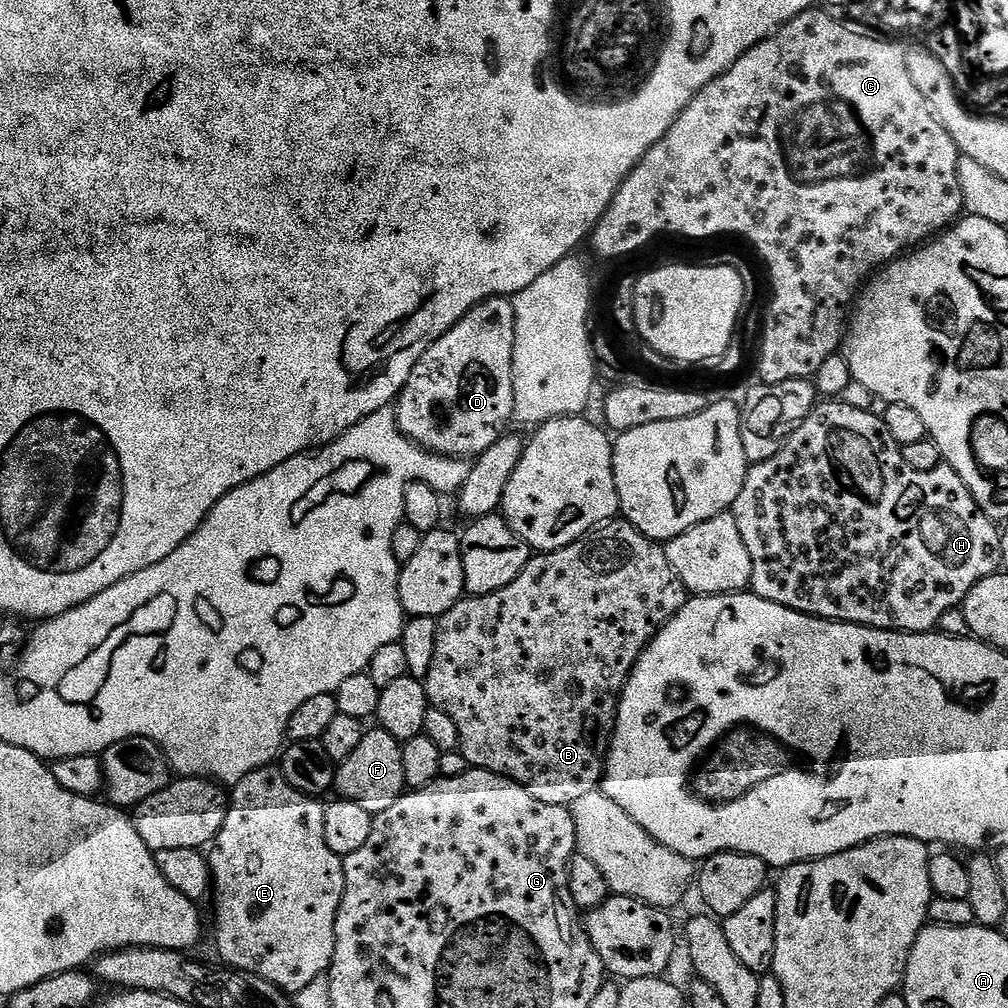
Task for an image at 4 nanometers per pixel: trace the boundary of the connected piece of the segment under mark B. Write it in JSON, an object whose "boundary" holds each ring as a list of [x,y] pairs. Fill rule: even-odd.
{"boundary":[[[623,518],[601,524],[582,538],[570,542],[570,546],[533,555],[522,574],[518,574],[518,578],[514,578],[510,586],[502,586],[502,590],[494,590],[494,594],[485,596],[465,595],[446,615],[439,617],[434,660],[430,662],[428,676],[422,682],[428,695],[428,703],[431,707],[442,710],[442,714],[447,714],[454,726],[458,726],[458,750],[466,758],[468,765],[521,784],[523,788],[530,790],[530,794],[534,794],[534,798],[538,798],[538,802],[546,802],[550,806],[570,806],[578,802],[578,798],[583,798],[585,794],[595,792],[601,787],[605,756],[612,739],[612,729],[616,727],[616,708],[620,704],[624,683],[627,682],[638,658],[648,647],[648,641],[655,636],[656,629],[674,618],[674,614],[678,614],[678,610],[689,598],[688,589],[674,574],[659,543],[641,534],[633,524]]]}

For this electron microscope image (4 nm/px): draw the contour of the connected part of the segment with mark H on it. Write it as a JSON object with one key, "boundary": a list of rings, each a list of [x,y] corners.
{"boundary":[[[843,402],[817,403],[816,407],[812,409],[812,413],[789,434],[787,442],[782,446],[782,450],[778,450],[778,454],[774,454],[774,458],[749,467],[746,482],[742,486],[742,494],[738,494],[738,498],[732,504],[730,511],[734,522],[738,522],[738,530],[742,533],[742,542],[746,542],[746,550],[750,550],[750,558],[752,559],[752,582],[750,588],[757,596],[766,598],[770,602],[778,602],[790,610],[798,610],[807,616],[816,616],[819,620],[839,620],[842,624],[861,624],[867,628],[881,628],[887,632],[931,632],[939,625],[942,614],[946,614],[946,610],[961,607],[966,594],[970,594],[970,590],[974,590],[974,586],[978,582],[982,582],[982,578],[994,575],[1001,567],[1000,537],[1002,532],[1001,529],[996,529],[999,528],[997,521],[986,515],[978,506],[978,502],[974,502],[970,490],[966,490],[966,482],[962,482],[962,478],[958,478],[958,474],[949,464],[942,462],[934,470],[926,470],[925,472],[922,470],[910,470],[910,466],[906,466],[906,458],[902,458],[900,453],[901,445],[896,444],[894,438],[890,438],[890,430],[886,430],[883,419],[877,413],[875,416],[874,413],[875,411],[872,410],[854,410],[854,406]]]}

